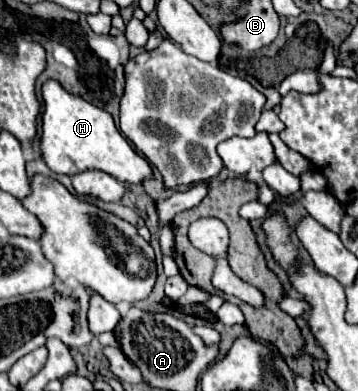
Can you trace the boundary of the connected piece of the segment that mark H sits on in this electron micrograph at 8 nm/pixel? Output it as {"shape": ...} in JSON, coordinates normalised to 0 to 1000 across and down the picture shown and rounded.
{"shape":[[[137,202],[120,217],[120,340],[115,340],[115,391],[120,412],[142,437],[204,453],[232,432],[277,432],[327,463],[349,468],[399,468],[427,453],[427,437],[405,402],[394,402],[372,371],[332,340],[316,299],[243,263],[221,243],[187,238],[159,207]]]}

